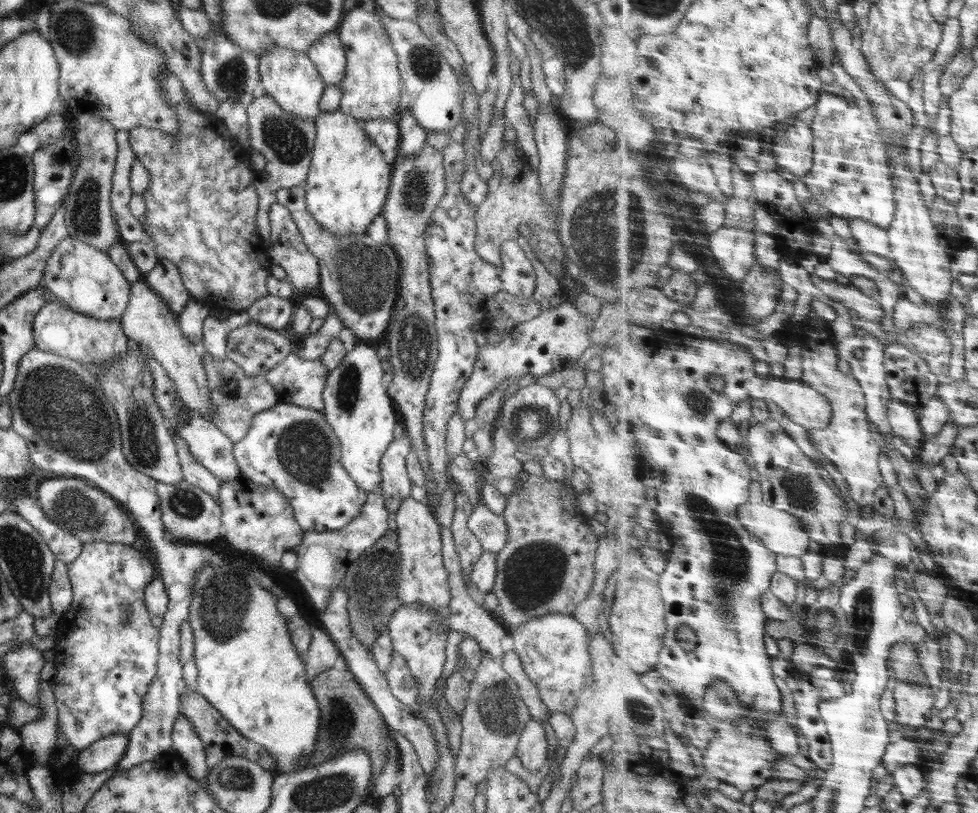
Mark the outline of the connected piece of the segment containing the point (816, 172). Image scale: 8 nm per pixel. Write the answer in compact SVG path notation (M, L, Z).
M822 91L812 129L816 164L804 182L808 182L816 200L836 216L844 216L844 219L865 218L890 230L899 212L899 202L892 172L890 142L884 138L880 120L853 105L845 96Z

